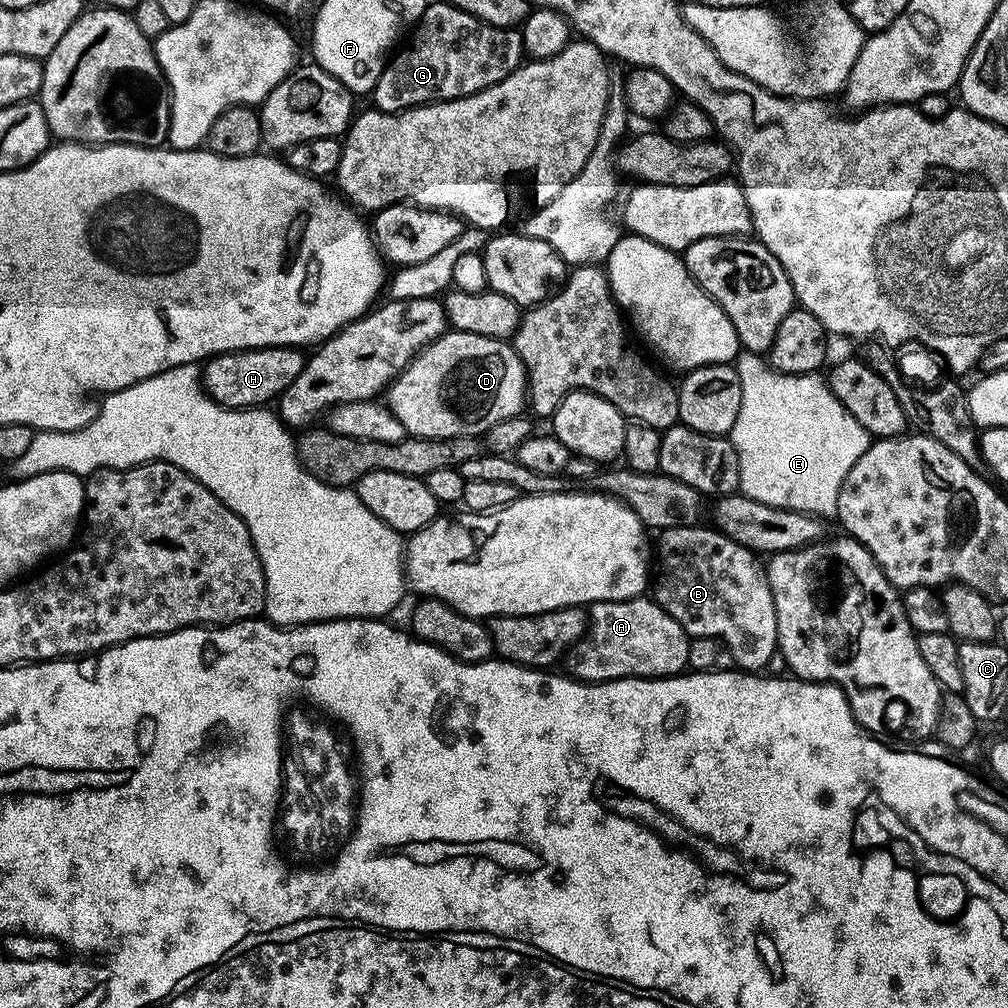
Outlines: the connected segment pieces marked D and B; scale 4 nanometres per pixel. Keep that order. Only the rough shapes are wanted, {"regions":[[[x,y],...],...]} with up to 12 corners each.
{"regions":[[[445,332],[386,403],[408,436],[483,437],[525,411],[511,343]],[[715,527],[665,528],[658,606],[759,673],[778,652],[768,573]]]}

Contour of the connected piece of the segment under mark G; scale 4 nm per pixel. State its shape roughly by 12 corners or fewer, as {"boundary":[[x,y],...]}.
{"boundary":[[429,3],[385,63],[381,112],[473,96],[526,56],[517,29]]}

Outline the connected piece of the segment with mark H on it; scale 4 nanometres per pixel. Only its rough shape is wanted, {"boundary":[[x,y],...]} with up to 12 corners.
{"boundary":[[290,346],[210,356],[202,387],[224,408],[273,403],[302,374]]}

